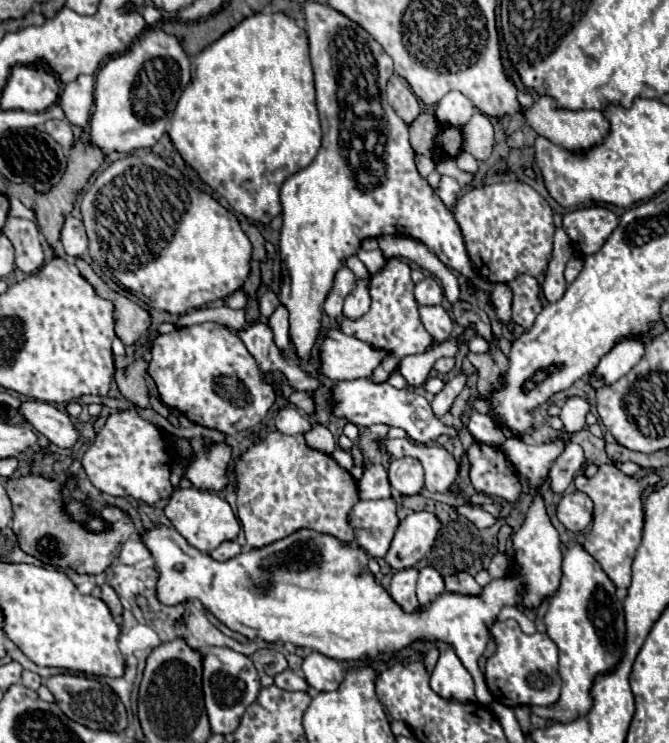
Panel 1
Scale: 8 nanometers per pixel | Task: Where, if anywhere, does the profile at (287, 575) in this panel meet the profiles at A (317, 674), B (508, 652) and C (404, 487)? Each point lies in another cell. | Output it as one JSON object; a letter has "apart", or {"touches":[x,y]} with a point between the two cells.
{"A":{"touches":[325,655]},"B":{"touches":[487,687]},"C":"apart"}

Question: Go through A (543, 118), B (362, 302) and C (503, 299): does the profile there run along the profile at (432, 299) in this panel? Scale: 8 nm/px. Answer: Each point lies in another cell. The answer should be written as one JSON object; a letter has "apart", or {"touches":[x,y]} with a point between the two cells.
{"A":"apart","B":"apart","C":"apart"}

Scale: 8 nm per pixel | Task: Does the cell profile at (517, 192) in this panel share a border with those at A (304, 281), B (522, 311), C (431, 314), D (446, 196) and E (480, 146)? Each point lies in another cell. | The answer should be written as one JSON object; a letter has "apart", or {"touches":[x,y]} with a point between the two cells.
{"A":{"touches":[467,252]},"B":{"touches":[524,273]},"C":"apart","D":{"touches":[457,200]},"E":"apart"}

